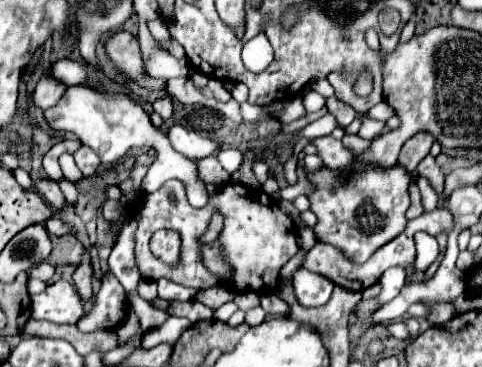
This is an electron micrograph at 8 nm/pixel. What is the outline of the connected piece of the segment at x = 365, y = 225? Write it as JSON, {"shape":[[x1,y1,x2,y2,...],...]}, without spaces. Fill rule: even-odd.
{"shape":[[346,134,342,144,354,152,352,164,342,170,322,168,306,174,312,184,312,192,306,196,310,200,310,210,318,218,318,224,314,226,318,240,338,248,352,262,366,262,376,248,394,240,406,228,406,210,410,206,408,170,400,164,380,168,376,164,360,162,360,156,370,148,370,140,360,136],[340,176,344,176,344,180,340,180]]}

